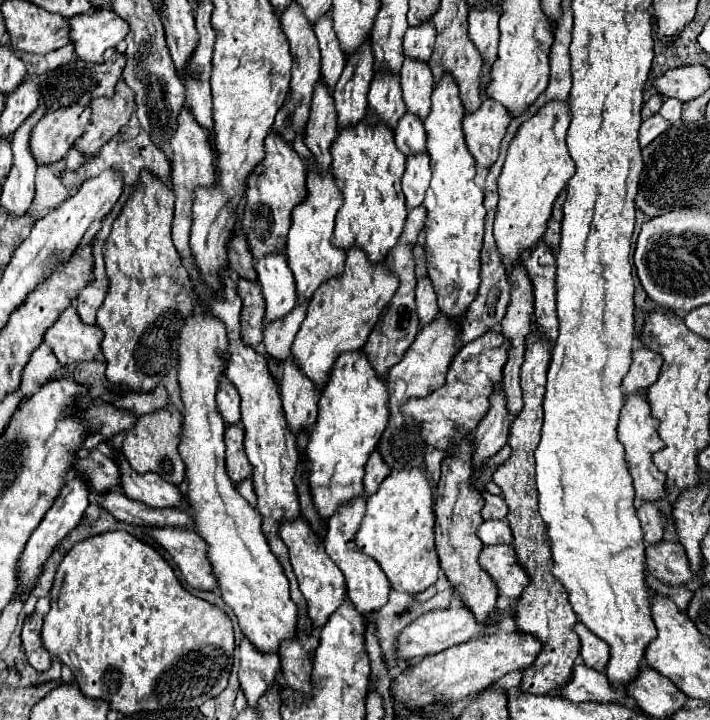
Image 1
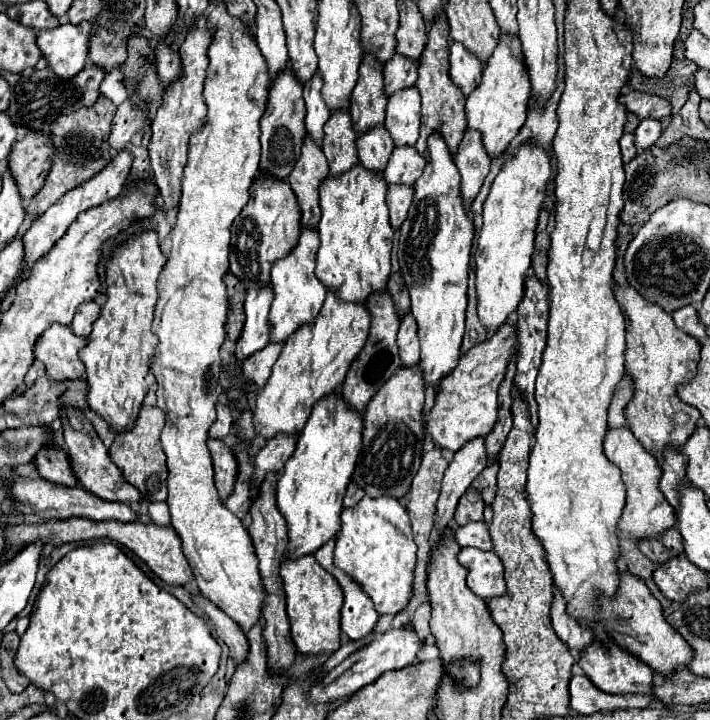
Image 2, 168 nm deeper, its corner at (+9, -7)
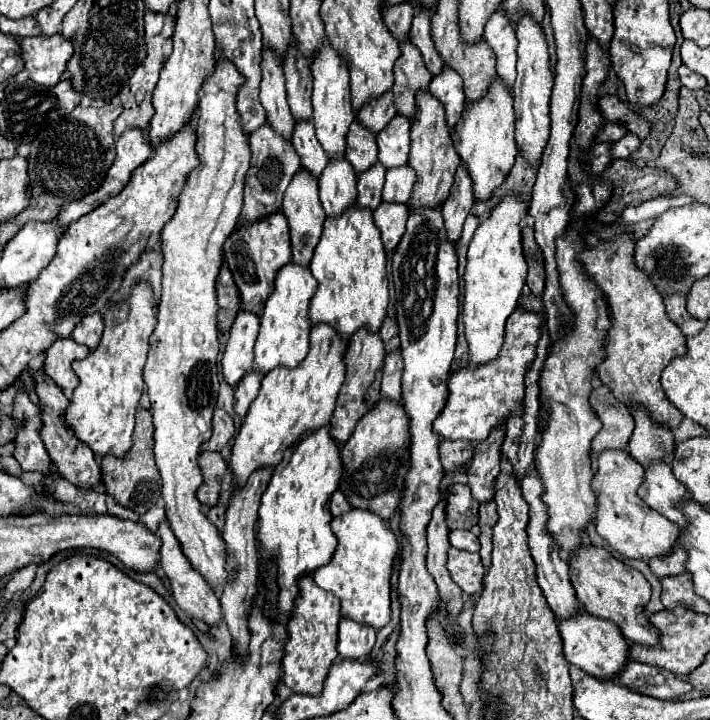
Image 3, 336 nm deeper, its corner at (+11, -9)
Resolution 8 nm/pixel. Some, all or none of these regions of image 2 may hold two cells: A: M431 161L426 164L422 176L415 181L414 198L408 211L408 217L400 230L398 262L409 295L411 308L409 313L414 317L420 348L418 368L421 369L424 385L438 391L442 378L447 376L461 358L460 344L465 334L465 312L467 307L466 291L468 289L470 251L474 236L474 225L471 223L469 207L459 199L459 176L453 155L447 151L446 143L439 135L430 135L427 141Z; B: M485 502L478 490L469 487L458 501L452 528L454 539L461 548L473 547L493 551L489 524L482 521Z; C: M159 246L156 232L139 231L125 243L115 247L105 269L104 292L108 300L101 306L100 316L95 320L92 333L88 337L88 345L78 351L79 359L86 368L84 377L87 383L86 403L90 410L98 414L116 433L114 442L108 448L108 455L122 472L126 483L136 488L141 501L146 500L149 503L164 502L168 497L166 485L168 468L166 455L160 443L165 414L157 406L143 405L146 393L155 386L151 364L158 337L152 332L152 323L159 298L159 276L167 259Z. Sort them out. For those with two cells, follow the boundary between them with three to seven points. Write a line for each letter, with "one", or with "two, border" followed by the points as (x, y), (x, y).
A: one
B: two, border (481, 521), (473, 520), (454, 526)
C: two, border (143, 405), (139, 409), (133, 426), (126, 431), (118, 431), (116, 433)

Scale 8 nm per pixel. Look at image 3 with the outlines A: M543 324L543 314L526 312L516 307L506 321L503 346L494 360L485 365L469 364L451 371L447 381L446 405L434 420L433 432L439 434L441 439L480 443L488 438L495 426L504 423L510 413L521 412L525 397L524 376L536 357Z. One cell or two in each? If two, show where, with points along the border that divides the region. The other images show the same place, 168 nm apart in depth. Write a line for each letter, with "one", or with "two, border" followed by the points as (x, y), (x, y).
A: one

